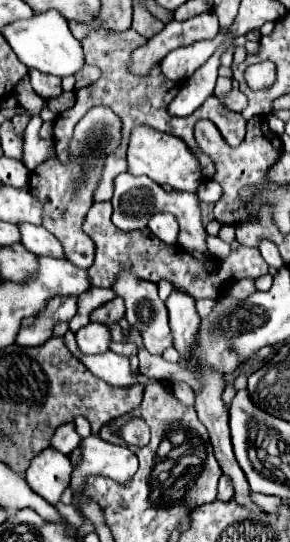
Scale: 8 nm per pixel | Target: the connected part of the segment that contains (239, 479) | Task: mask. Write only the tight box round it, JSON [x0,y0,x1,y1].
[195,371,261,511]

